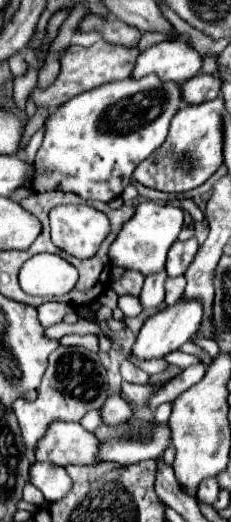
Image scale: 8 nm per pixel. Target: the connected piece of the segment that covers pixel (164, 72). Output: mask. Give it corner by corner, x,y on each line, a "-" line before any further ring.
164,40
146,48
136,62
132,72
134,78
142,78
146,74
158,74
162,80
184,82
196,76
202,68
202,56
198,50
186,40

